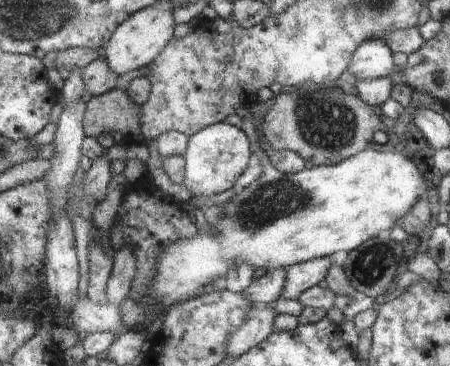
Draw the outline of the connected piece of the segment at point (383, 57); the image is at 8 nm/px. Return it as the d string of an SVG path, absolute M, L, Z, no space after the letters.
M365 40L349 56L348 72L356 80L388 77L392 70L392 50L381 40Z

